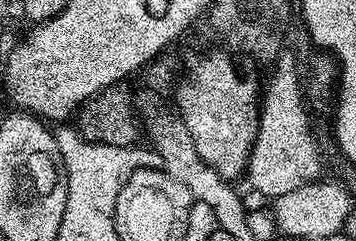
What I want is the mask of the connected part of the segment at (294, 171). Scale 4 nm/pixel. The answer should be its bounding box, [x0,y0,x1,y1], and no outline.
[248,47,323,199]

